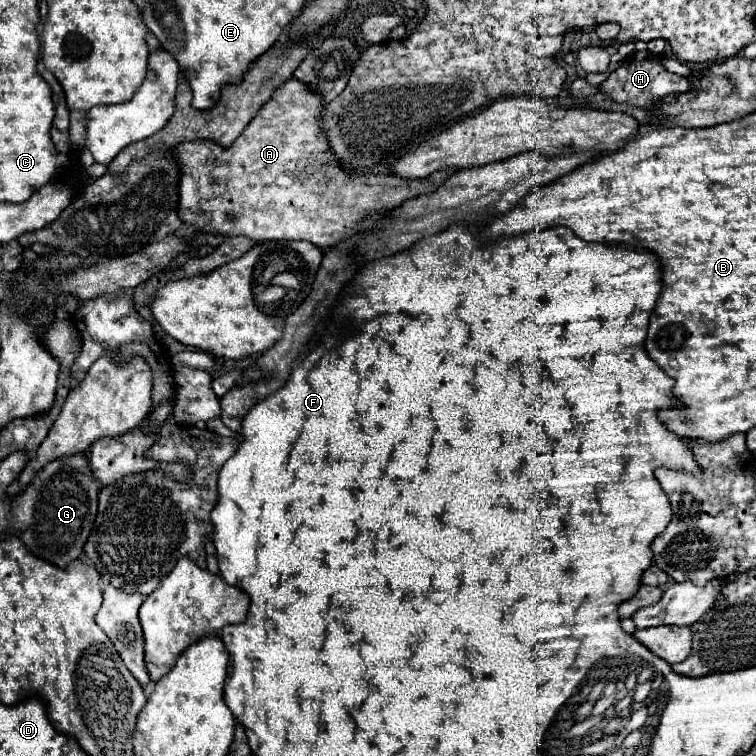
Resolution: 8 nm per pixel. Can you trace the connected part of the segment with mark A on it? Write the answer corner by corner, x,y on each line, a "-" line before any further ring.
289,79
275,89
273,97
251,119
229,149
223,149
213,141
191,141
175,147
175,157
181,167
179,217
201,233
227,237
245,235
253,241
301,239
317,247
333,247
355,231
369,229
381,213
395,209
399,203
433,193
445,183
445,179
457,173
457,169
441,169
425,179
413,181
403,181
391,175
371,175
369,179
357,173
347,173
333,155
327,135
321,129
323,107
325,101
319,101
317,93
311,93
311,89
301,81

